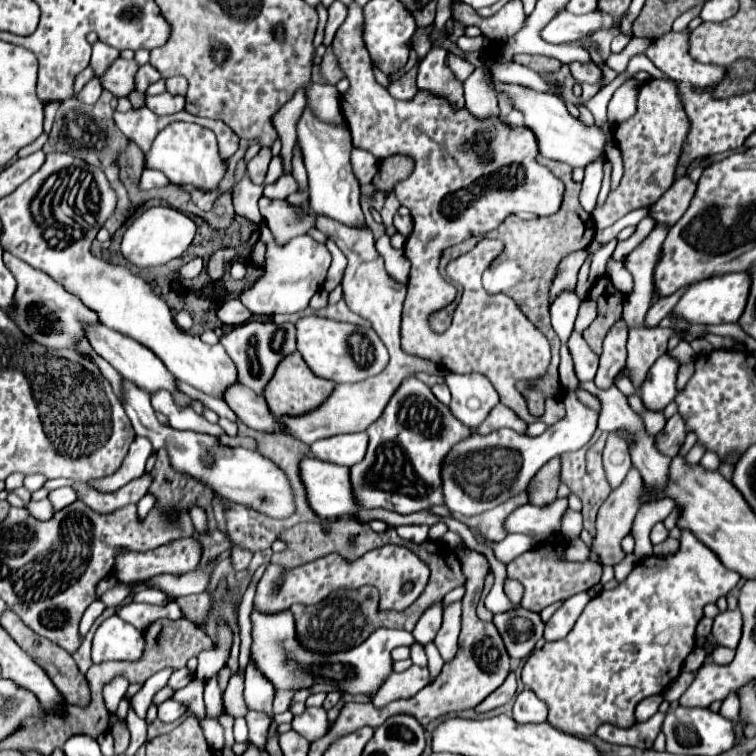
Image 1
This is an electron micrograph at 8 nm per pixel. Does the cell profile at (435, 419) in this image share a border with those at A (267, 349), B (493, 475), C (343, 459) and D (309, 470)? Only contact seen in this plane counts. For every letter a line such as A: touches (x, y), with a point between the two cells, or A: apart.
A: apart
B: touches (441, 465)
C: touches (365, 450)
D: touches (352, 488)

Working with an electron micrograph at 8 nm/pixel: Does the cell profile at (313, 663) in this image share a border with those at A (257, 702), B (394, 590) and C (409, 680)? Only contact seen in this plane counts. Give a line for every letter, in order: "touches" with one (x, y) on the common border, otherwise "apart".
A: touches (265, 677)
B: touches (268, 611)
C: touches (383, 683)

